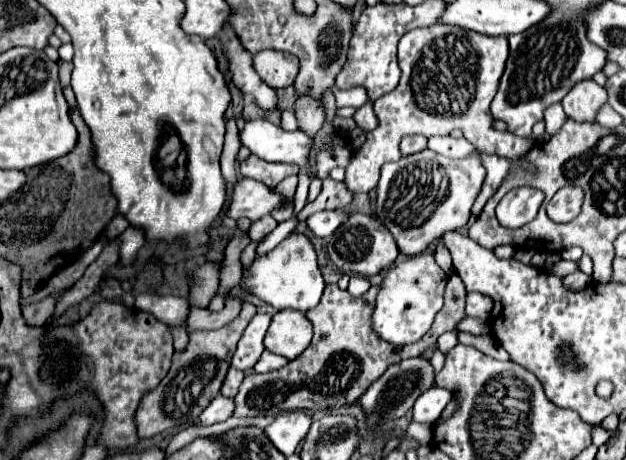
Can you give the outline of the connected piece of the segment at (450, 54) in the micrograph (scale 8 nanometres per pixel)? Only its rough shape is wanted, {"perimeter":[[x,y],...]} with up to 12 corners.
{"perimeter":[[442,23],[398,45],[400,83],[344,183],[376,189],[404,135],[460,129],[484,153],[526,153],[490,103],[506,37]]}

